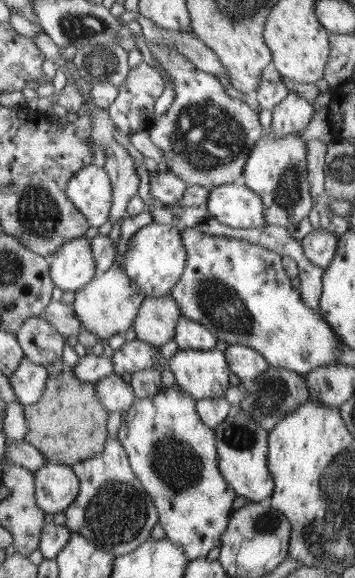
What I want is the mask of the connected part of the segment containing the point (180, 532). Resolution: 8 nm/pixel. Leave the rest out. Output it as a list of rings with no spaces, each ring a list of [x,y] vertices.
[[[175,384],[169,387],[162,387],[159,393],[155,393],[151,397],[135,400],[131,405],[131,408],[127,411],[127,416],[122,420],[118,432],[118,439],[127,453],[130,467],[133,469],[135,476],[140,480],[140,483],[144,486],[150,499],[156,506],[158,522],[161,523],[161,526],[165,529],[166,537],[171,542],[183,545],[186,557],[189,561],[206,558],[209,551],[220,544],[221,535],[225,532],[230,521],[230,516],[232,515],[232,506],[233,502],[235,502],[236,492],[227,480],[223,478],[223,475],[220,474],[219,469],[217,468],[216,432],[201,420],[199,413],[196,411],[196,400],[194,397]]]

